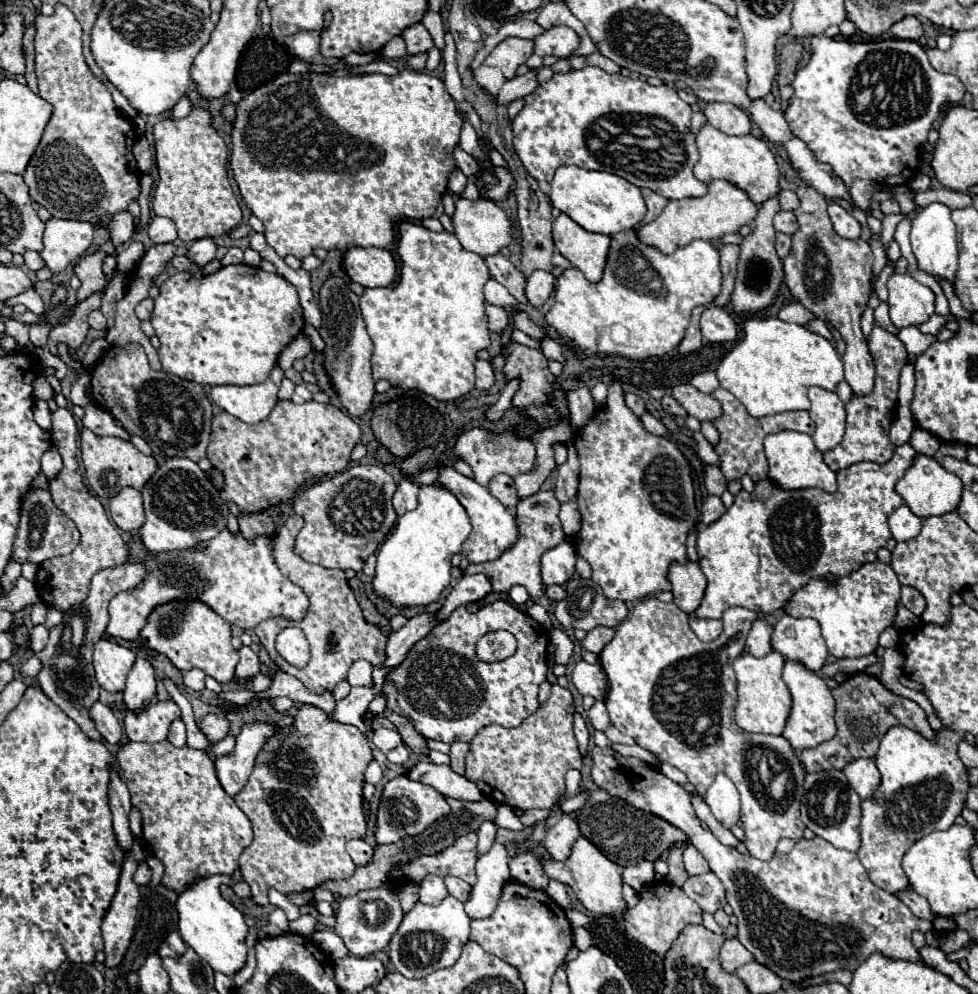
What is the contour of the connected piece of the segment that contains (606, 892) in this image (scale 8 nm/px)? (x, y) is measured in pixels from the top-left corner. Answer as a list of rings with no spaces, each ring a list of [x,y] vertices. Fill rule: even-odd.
[[[580,835],[572,847],[572,853],[566,861],[544,861],[540,859],[544,871],[548,877],[558,879],[562,883],[566,883],[568,887],[574,889],[576,897],[580,899],[580,903],[592,911],[592,913],[600,913],[600,915],[614,915],[620,917],[626,911],[626,903],[622,899],[622,875],[620,869],[614,861],[610,861],[608,857],[604,857],[604,853],[600,853],[600,849],[596,849],[596,845],[592,845],[592,841],[588,841],[584,835]]]

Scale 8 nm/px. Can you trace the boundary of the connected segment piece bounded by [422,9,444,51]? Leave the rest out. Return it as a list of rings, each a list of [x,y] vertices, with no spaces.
[[[428,9],[426,15],[424,15],[424,19],[422,19],[422,25],[430,31],[430,35],[432,35],[432,39],[434,39],[434,45],[442,51],[442,49],[444,49],[444,25],[442,25],[440,13]]]

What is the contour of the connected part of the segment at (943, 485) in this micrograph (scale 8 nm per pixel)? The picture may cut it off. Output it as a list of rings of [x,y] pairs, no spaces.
[[[916,455],[914,465],[896,483],[896,493],[904,499],[908,509],[912,509],[912,513],[916,513],[916,517],[926,519],[926,517],[932,517],[932,515],[950,513],[958,507],[958,501],[960,501],[960,495],[962,495],[962,481],[954,473],[944,471],[936,459]]]

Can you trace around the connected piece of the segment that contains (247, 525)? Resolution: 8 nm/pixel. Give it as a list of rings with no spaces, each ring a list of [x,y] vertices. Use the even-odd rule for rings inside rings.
[[[238,513],[238,523],[242,535],[252,541],[258,535],[272,535],[274,533],[274,521],[266,513]]]

